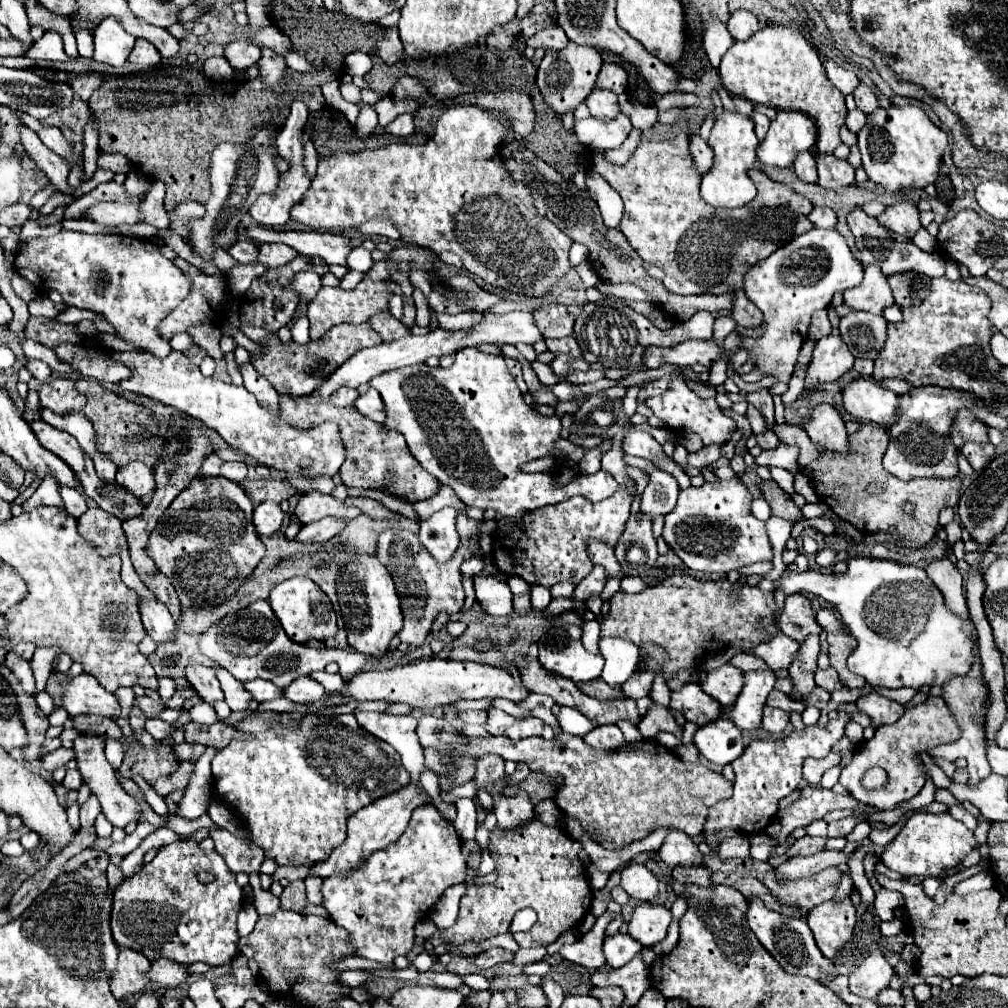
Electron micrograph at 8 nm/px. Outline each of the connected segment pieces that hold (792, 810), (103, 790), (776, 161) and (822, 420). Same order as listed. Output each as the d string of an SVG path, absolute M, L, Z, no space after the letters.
M805 785L801 789L801 797L779 811L779 819L783 827L805 827L815 819L821 819L831 809L861 809L863 805L857 803L851 795L837 795L831 789L821 785Z
M79 735L75 741L73 741L73 749L75 749L75 761L77 761L77 769L81 771L81 777L83 777L83 783L91 789L91 793L99 799L101 807L103 807L103 813L105 817L115 825L115 827L125 827L127 823L131 821L139 821L141 817L141 807L139 807L139 801L135 801L131 795L127 795L123 791L123 787L117 783L115 779L115 770L105 757L103 749L105 749L105 741L101 737L89 737L89 735Z
M779 111L777 119L771 121L765 141L757 149L757 159L769 167L791 167L799 151L811 151L815 147L815 139L817 139L817 129L807 115L799 111Z
M827 403L815 405L809 423L803 427L811 437L811 441L819 447L819 451L835 451L835 453L849 451L849 435L845 423L833 405Z

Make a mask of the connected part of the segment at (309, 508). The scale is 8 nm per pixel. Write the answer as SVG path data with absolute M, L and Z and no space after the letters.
M313 491L313 493L299 497L299 503L297 503L293 513L303 525L307 525L307 523L319 521L323 517L337 517L337 519L343 519L343 521L351 521L361 511L355 509L355 507L343 505L343 501L333 499L331 495L323 495L323 493Z

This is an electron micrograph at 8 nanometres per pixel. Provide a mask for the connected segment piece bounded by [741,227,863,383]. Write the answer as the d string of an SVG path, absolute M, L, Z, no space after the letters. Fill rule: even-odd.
M813 227L811 231L791 239L791 243L787 243L787 247L781 247L779 251L773 251L767 259L755 263L755 267L751 267L745 275L743 291L763 313L763 323L761 323L763 335L753 337L747 333L741 333L741 347L747 349L749 361L753 361L753 365L757 369L761 369L763 375L773 377L773 379L783 381L783 383L789 383L791 373L793 373L793 365L795 365L797 355L799 355L799 349L801 349L805 335L809 331L813 311L829 307L835 291L845 291L845 289L857 287L861 283L861 279L863 279L863 265L853 257L849 245L845 243L843 235L839 235L837 229Z

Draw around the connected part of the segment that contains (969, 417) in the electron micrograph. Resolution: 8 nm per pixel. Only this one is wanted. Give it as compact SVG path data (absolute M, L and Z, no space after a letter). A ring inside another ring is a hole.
M969 409L959 411L955 423L953 423L953 431L951 431L953 443L957 449L963 447L963 443L967 441L975 441L975 443L987 443L987 425L983 421L979 421Z

